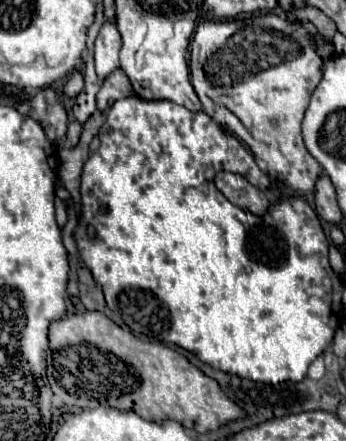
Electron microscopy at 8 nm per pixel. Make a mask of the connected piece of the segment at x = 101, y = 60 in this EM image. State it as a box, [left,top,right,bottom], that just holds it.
[94,22,122,82]

